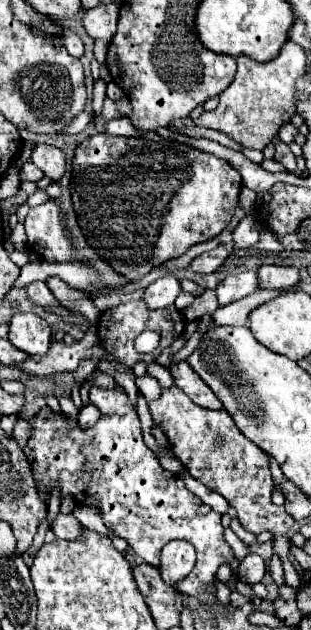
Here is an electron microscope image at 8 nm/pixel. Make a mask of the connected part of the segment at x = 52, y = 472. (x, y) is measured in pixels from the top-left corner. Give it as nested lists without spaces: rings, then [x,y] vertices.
[[[92,386],[90,388],[90,402],[96,404],[102,412],[100,422],[96,422],[92,428],[88,430],[82,429],[78,424],[72,427],[66,420],[66,416],[62,412],[52,412],[48,406],[42,408],[32,420],[32,434],[28,438],[28,448],[32,450],[32,476],[36,482],[36,490],[38,496],[44,504],[48,504],[50,500],[50,492],[54,486],[60,488],[60,496],[62,498],[72,498],[78,506],[92,506],[100,510],[100,516],[104,520],[104,526],[108,530],[112,530],[116,536],[124,538],[128,542],[128,546],[150,566],[160,566],[160,550],[166,542],[182,538],[194,544],[196,552],[198,552],[198,562],[192,570],[192,574],[188,574],[186,578],[182,578],[178,582],[178,590],[190,596],[196,596],[204,602],[210,602],[214,598],[212,592],[208,592],[204,588],[204,584],[214,582],[214,572],[218,570],[218,566],[226,560],[232,562],[232,570],[238,570],[236,558],[232,548],[226,544],[224,540],[224,528],[220,524],[220,514],[212,512],[206,516],[196,514],[198,506],[202,504],[198,496],[194,496],[190,490],[186,490],[182,478],[178,474],[172,474],[168,470],[164,470],[158,462],[158,458],[154,456],[154,452],[144,444],[142,440],[142,430],[140,430],[140,420],[136,414],[134,404],[128,400],[124,388],[100,388],[100,386]]]

